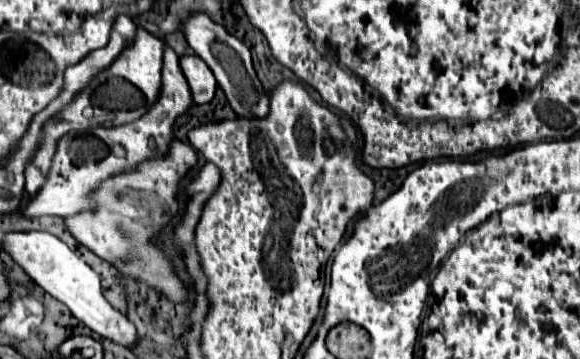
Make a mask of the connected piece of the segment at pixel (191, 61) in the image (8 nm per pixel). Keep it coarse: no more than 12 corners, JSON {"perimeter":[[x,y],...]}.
{"perimeter":[[198,55],[180,57],[196,105],[208,103],[216,79]]}

